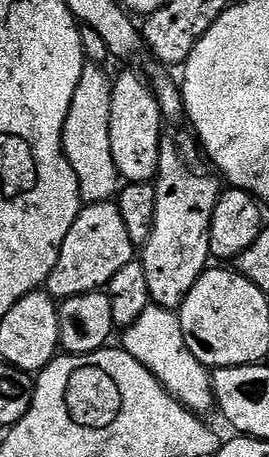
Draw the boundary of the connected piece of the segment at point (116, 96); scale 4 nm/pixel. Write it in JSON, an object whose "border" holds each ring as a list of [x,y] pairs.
{"border":[[[125,72],[113,80],[111,98],[111,154],[117,163],[117,175],[122,181],[143,184],[158,175],[161,164],[161,128],[163,117],[150,81],[137,72]]]}

